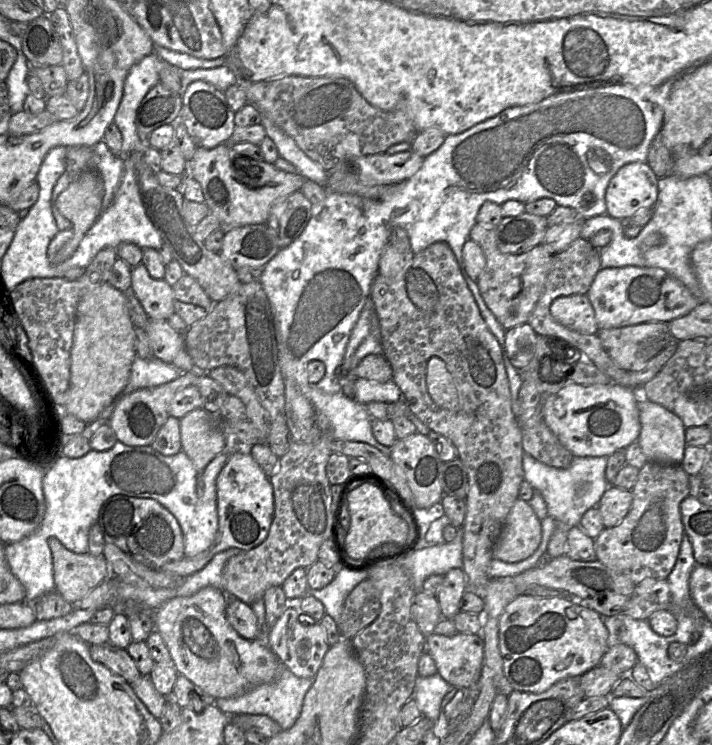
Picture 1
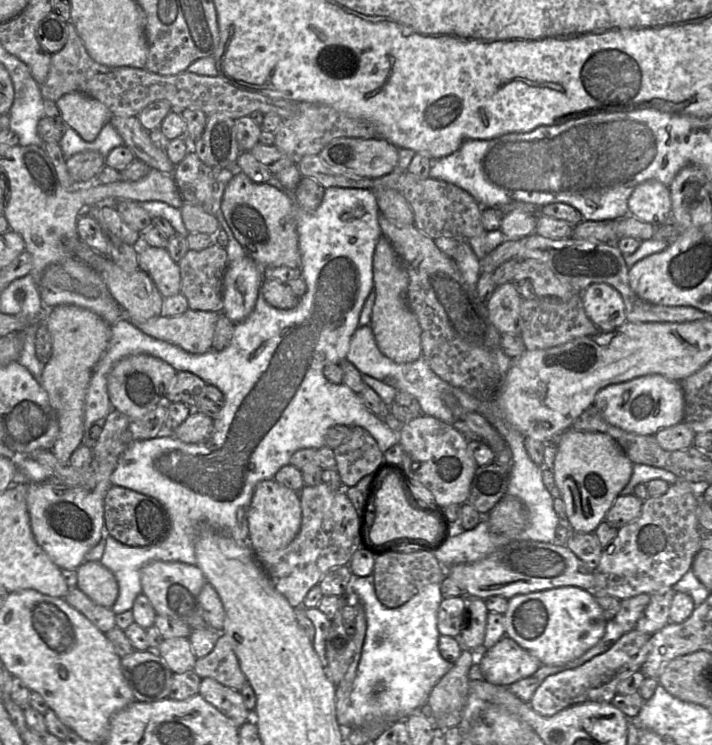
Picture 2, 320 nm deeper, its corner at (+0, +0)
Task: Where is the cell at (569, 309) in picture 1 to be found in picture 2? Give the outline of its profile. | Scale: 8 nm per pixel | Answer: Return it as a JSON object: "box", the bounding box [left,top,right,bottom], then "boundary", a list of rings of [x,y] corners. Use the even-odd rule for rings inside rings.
{"box":[582,283,626,332],"boundary":[[[606,283],[592,284],[582,293],[583,308],[601,332],[610,332],[626,322],[621,294]]]}

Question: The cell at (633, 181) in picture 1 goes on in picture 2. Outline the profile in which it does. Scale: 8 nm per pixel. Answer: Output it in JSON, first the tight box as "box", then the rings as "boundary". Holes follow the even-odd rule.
{"box":[628,180,671,225],"boundary":[[[647,180],[635,187],[628,199],[628,215],[652,225],[671,221],[671,198],[667,186]]]}

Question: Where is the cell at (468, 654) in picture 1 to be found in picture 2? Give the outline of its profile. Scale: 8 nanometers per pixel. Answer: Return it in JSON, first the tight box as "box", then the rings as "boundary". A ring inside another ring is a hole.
{"box":[479,636,541,685],"boundary":[[[508,636],[486,649],[479,662],[483,679],[496,685],[511,685],[531,676],[541,666],[536,656]]]}

